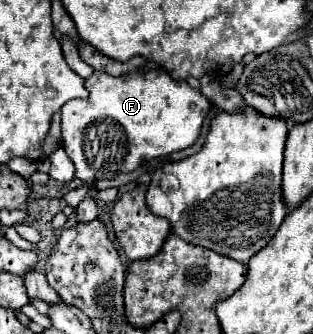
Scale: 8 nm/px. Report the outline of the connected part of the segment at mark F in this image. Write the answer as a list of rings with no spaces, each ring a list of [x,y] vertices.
[[[163,69],[129,73],[121,77],[95,71],[89,79],[85,79],[85,87],[89,91],[87,99],[69,101],[61,109],[63,149],[75,163],[75,177],[79,181],[111,181],[117,175],[135,171],[139,165],[151,159],[159,159],[191,147],[201,135],[203,121],[211,109],[211,101],[201,91],[191,89],[187,81],[171,79],[171,75]]]

